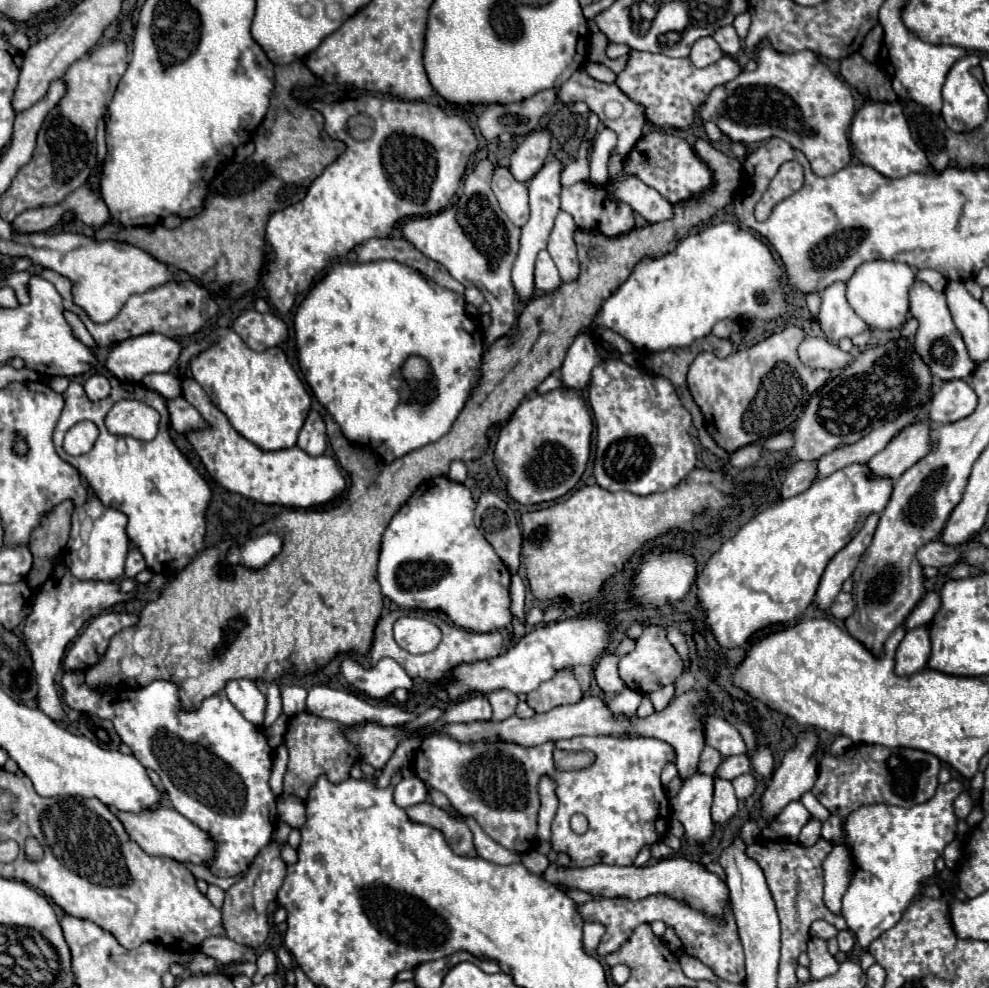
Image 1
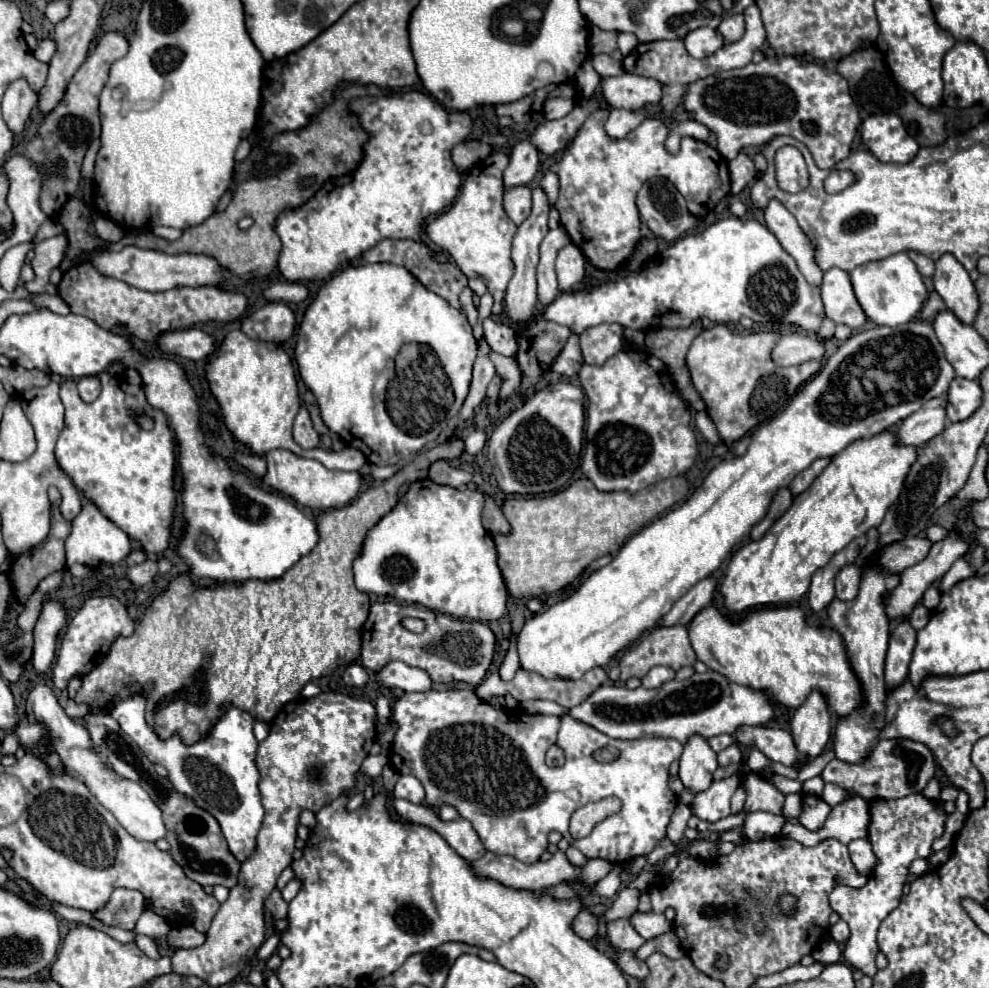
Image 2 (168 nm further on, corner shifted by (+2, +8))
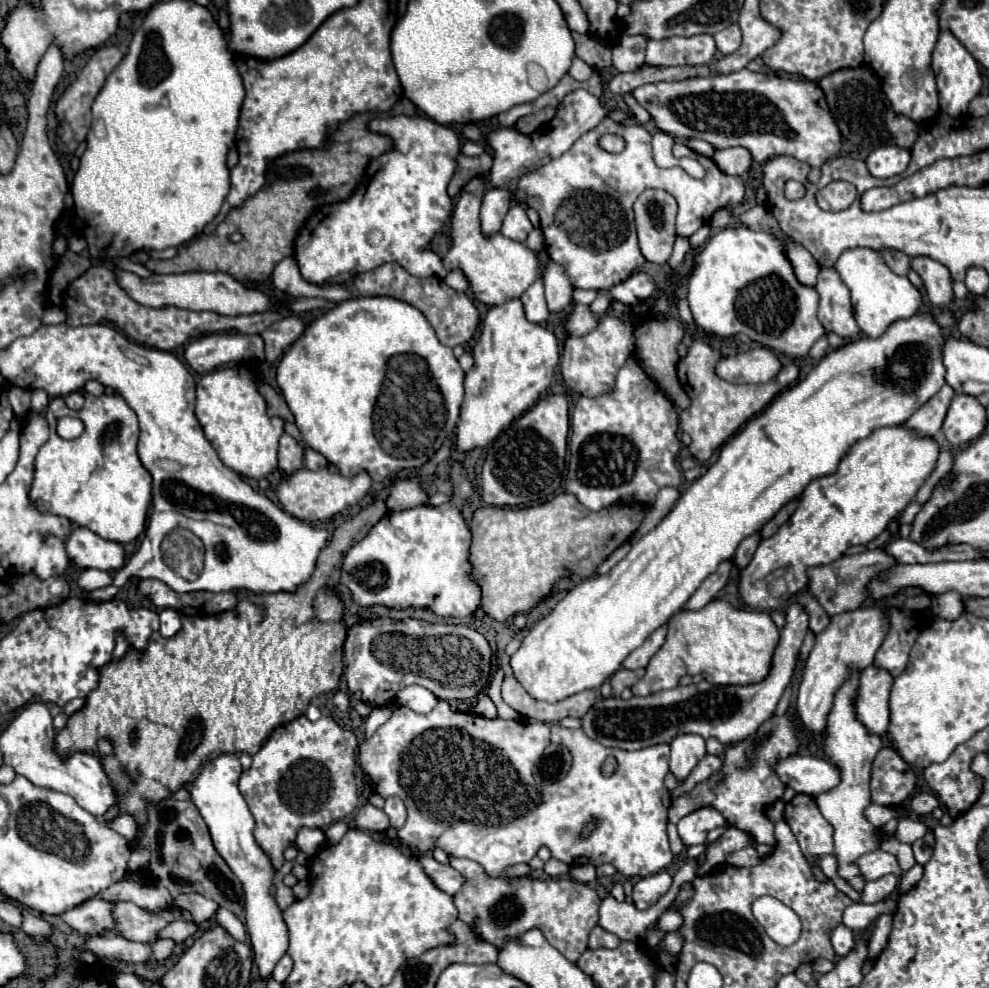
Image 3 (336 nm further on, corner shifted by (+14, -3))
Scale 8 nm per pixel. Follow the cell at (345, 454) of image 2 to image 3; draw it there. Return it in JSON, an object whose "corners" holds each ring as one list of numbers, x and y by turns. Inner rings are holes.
{"corners":[[228,366,202,376,196,388,196,416,206,438,220,460,246,478,264,478,278,466,278,440,284,434,284,420,266,414,266,402,256,390,258,378,260,372,252,366]]}

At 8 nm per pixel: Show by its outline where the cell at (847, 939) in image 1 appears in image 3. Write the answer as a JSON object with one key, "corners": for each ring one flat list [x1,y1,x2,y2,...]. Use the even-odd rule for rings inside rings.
{"corners":[[840,924,832,932,832,946,834,946,838,956,846,956,852,950,852,946,854,946,854,932,850,928,846,928,844,924]]}

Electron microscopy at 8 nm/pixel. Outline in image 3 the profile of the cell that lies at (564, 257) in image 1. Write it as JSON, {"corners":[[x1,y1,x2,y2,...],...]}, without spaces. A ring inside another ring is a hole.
{"corners":[[554,262,546,266,544,290,546,290,546,302,550,312,563,312,572,304,573,286,566,270]]}

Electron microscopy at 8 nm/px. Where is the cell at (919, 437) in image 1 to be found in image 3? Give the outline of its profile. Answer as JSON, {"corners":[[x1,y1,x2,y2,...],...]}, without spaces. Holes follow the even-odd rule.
{"corners":[[944,384,936,396,932,396,922,408,918,408,910,416,906,426,914,428,920,434,936,436,938,430,942,428,942,422,946,418,946,412,948,412,950,402,952,402,954,396,956,396,956,390,952,386,948,386,948,384]]}

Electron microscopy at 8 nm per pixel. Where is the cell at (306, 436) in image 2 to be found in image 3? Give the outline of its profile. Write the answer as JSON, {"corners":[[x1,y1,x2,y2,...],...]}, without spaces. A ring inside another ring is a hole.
{"corners":[[282,434,278,448,278,468,282,474,292,474,304,466,304,448,288,434]]}

